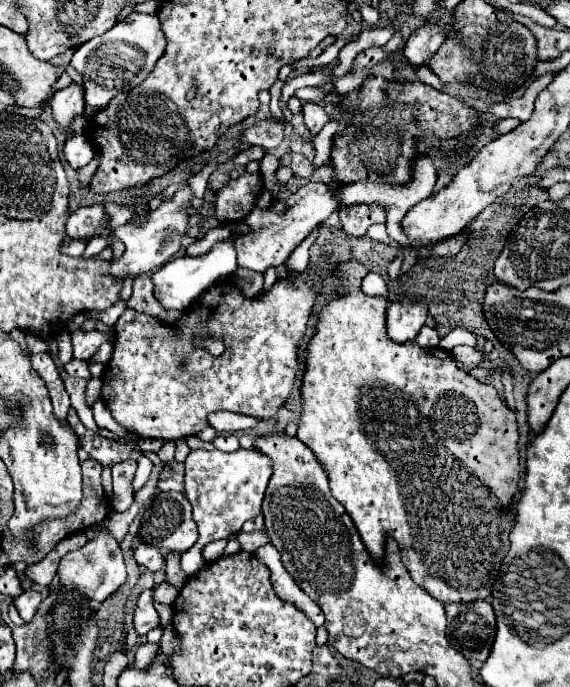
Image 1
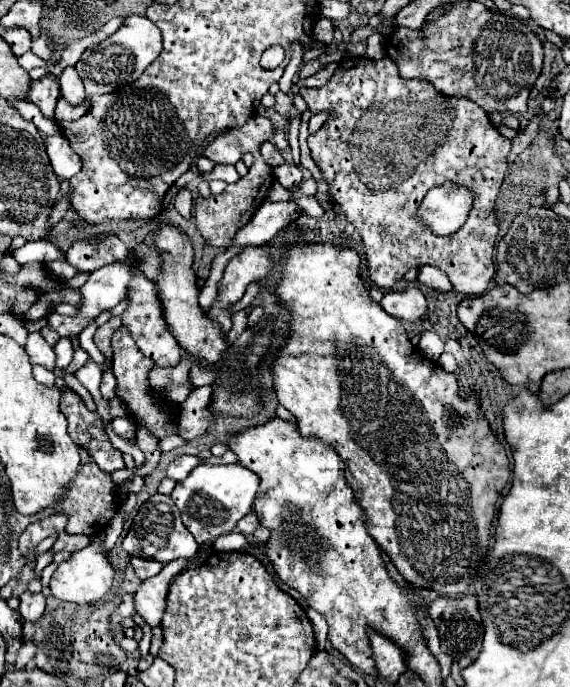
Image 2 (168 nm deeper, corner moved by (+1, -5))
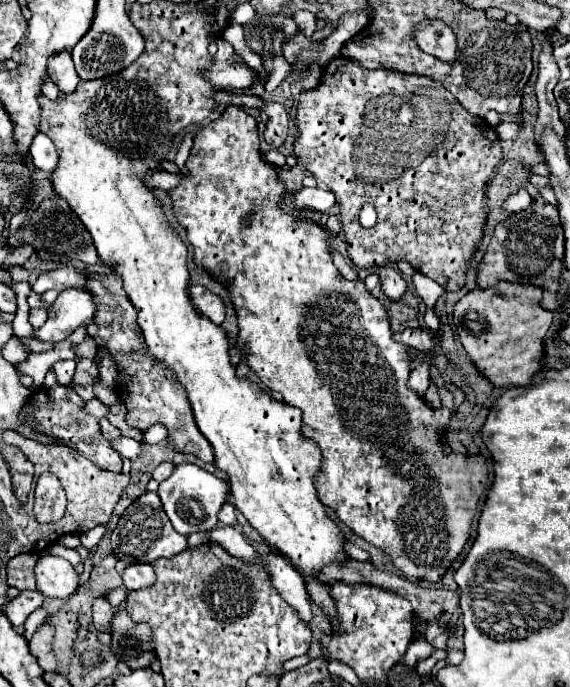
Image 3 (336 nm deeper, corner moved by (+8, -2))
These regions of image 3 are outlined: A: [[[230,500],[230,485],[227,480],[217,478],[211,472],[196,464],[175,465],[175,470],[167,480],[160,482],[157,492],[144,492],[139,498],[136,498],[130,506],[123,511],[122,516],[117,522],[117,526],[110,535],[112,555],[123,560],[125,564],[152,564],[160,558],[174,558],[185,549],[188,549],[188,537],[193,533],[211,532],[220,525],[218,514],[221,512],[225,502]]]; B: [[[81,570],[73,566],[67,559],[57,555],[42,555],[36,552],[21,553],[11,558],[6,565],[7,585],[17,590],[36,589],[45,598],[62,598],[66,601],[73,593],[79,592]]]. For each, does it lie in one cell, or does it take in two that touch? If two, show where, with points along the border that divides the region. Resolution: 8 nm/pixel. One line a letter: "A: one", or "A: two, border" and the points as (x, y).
A: two, border (156, 492), (170, 524), (179, 533), (187, 537)
B: two, border (40, 554), (33, 568), (36, 588)

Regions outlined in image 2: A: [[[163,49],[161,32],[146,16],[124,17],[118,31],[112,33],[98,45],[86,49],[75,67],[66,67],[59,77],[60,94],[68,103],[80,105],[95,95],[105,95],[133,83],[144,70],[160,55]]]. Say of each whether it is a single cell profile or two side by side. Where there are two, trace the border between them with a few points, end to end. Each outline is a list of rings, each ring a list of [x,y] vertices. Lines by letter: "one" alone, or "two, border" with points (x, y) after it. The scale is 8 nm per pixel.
A: two, border (75, 67), (75, 71), (83, 84), (86, 98)

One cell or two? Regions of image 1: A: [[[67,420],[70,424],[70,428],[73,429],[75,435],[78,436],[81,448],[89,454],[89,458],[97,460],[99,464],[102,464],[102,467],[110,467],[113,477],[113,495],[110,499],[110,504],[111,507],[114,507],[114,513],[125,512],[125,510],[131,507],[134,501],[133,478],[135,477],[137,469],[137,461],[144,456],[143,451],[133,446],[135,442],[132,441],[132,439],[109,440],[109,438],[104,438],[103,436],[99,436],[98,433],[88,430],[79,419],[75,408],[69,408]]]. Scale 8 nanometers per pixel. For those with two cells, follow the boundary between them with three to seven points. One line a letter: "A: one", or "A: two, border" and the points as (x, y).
A: two, border (136, 461), (134, 459), (125, 459), (109, 466)

